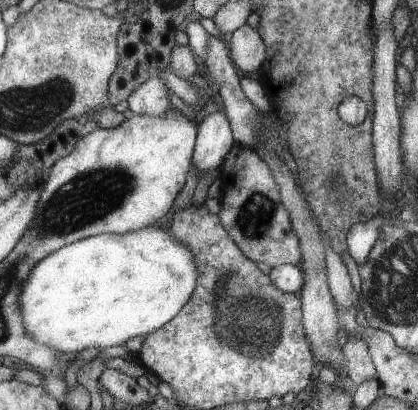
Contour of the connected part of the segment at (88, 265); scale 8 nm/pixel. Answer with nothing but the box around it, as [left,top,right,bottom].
[18,225,198,352]

